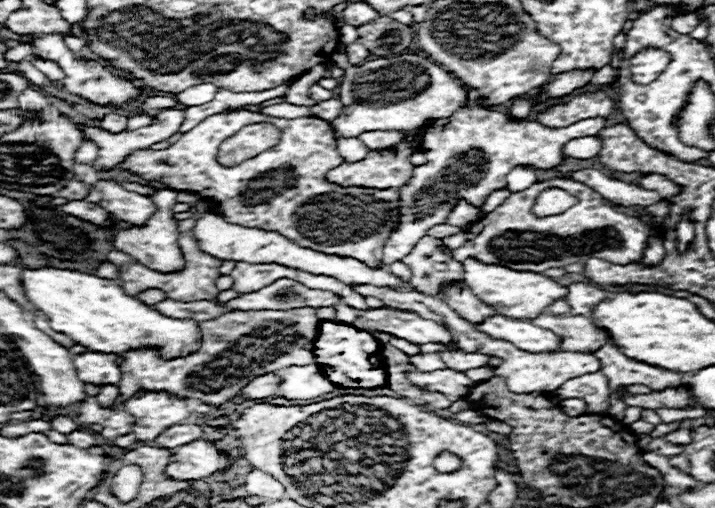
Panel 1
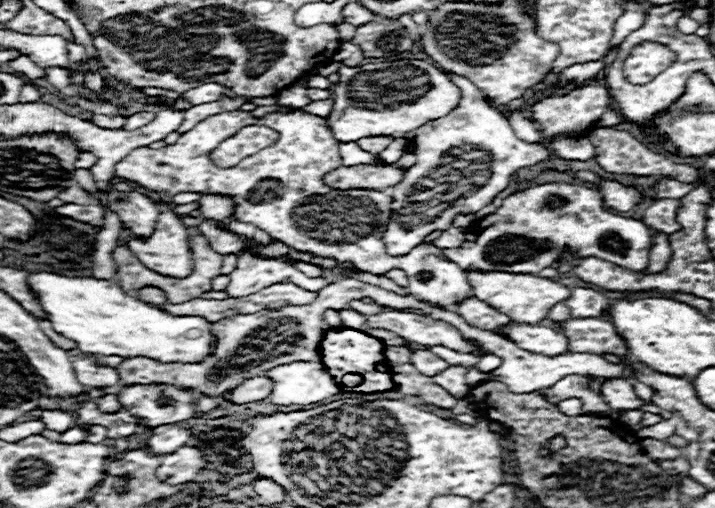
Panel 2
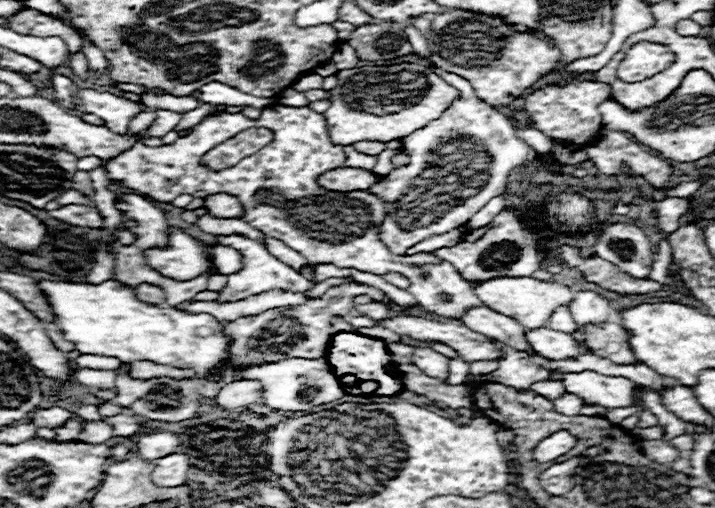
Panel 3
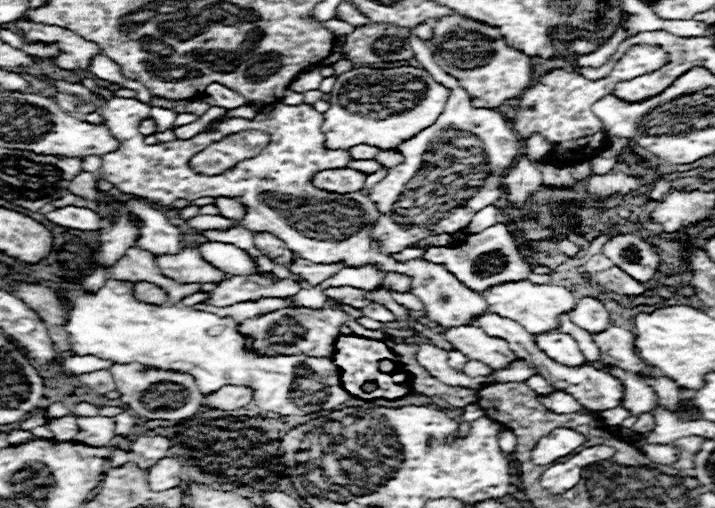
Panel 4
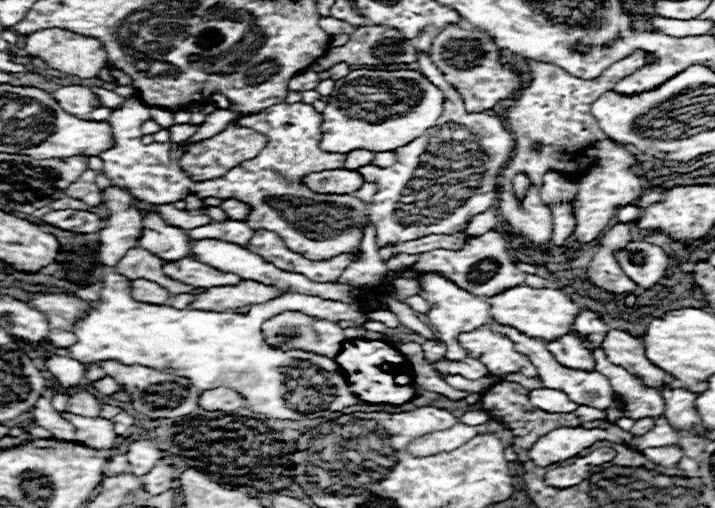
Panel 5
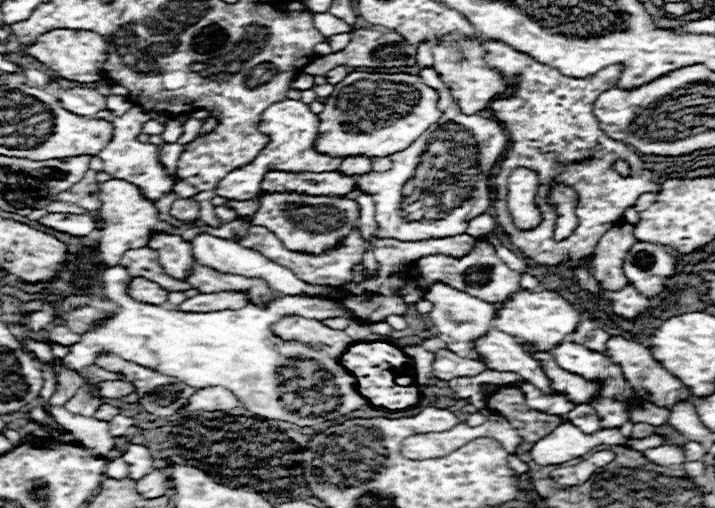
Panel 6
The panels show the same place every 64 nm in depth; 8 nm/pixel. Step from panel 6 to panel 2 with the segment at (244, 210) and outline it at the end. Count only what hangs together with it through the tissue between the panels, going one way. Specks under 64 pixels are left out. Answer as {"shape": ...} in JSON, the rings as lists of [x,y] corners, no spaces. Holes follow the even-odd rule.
{"shape":[[[202,196],[200,200],[200,212],[206,218],[216,218],[216,220],[226,220],[232,216],[232,198],[226,196]]]}

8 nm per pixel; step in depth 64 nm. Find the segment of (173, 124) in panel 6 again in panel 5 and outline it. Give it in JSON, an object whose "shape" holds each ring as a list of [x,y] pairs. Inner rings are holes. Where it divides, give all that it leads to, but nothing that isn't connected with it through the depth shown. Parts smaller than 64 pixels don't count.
{"shape":[[[176,124],[168,128],[170,133],[170,141],[180,143],[188,140],[191,136],[193,136],[199,126],[190,125],[190,124]]]}

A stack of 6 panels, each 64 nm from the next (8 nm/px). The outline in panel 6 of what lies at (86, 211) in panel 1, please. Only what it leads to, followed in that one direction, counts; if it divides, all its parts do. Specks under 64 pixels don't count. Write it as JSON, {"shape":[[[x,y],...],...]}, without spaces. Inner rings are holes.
{"shape":[[[46,214],[38,222],[72,236],[88,236],[92,230],[100,228],[100,224],[86,214]]]}

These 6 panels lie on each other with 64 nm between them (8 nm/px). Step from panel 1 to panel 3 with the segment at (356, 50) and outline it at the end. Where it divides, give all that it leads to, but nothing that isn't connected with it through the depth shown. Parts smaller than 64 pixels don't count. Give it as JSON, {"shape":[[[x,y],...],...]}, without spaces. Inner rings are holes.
{"shape":[[[342,42],[340,48],[336,50],[336,56],[332,56],[332,62],[338,66],[338,70],[344,70],[344,68],[356,68],[360,60],[356,56],[356,50],[350,44]]]}

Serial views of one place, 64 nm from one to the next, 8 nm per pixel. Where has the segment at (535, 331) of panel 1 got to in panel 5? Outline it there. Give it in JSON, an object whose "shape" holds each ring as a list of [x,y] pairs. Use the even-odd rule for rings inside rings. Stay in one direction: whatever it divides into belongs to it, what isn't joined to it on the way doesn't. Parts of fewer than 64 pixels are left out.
{"shape":[[[570,334],[550,340],[544,346],[556,358],[556,362],[564,364],[566,368],[594,368],[590,350],[586,350],[584,344]]]}

